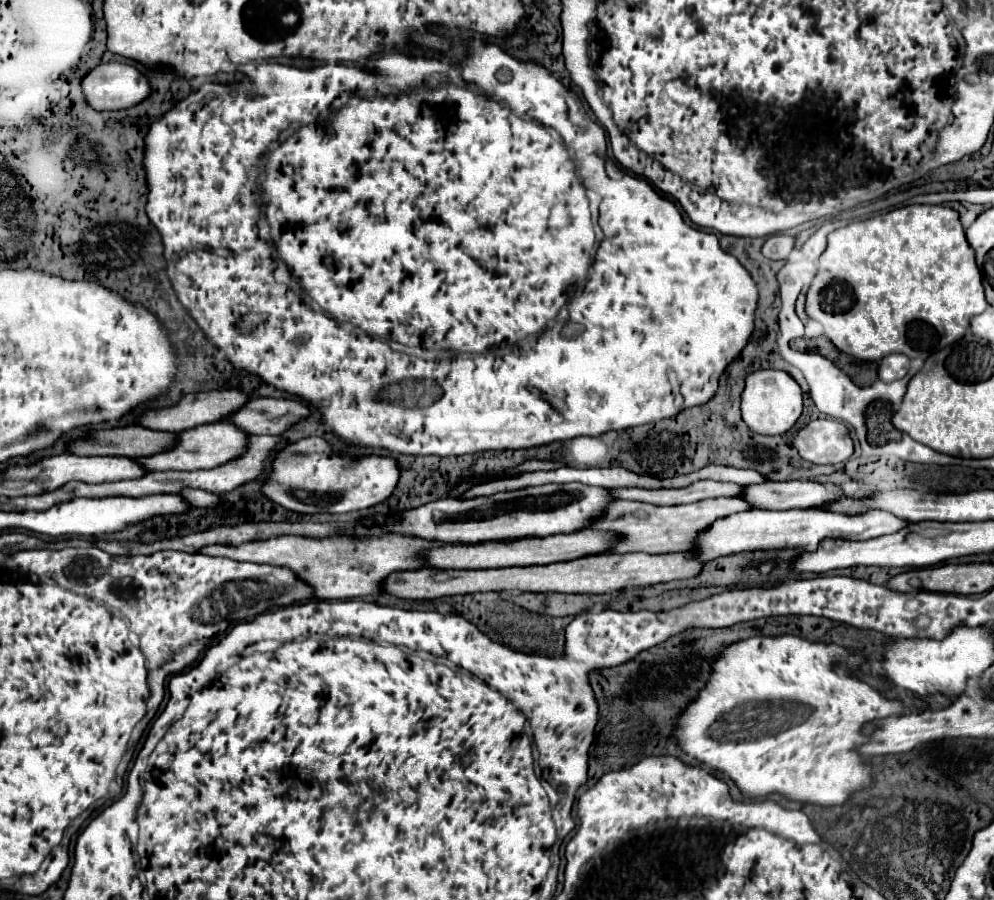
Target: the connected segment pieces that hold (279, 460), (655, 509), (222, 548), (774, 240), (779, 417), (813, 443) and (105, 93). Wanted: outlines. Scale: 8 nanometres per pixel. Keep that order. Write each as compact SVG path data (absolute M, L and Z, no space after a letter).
M305 438L281 448L273 460L267 480L261 486L261 494L299 514L345 514L371 508L391 496L399 480L397 462L383 456L349 458L335 454L323 438Z
M713 498L701 500L685 506L653 506L645 502L617 500L609 506L607 516L593 524L599 530L611 530L621 536L613 552L647 552L647 554L665 554L665 552L685 552L697 546L699 532L707 530L715 520L727 518L737 512L751 510L753 506L743 498Z
M385 534L383 538L307 538L307 536L273 536L239 546L213 544L203 546L199 554L225 556L231 560L263 562L271 566L287 566L295 576L313 590L319 600L351 600L377 594L381 580L395 570L417 570L423 562L417 560L417 552L425 546L441 546L439 542L423 542L421 538L407 538L399 534Z
M773 234L763 244L763 256L769 260L785 260L795 246L795 238L787 234Z
M759 370L747 376L745 390L741 396L741 414L745 424L763 436L785 434L795 426L803 410L803 394L799 384L781 370Z
M813 420L793 438L803 460L815 464L841 462L841 452L853 452L853 442L845 424L835 420Z
M109 62L83 78L83 92L95 110L125 110L143 102L151 94L151 84L133 64Z

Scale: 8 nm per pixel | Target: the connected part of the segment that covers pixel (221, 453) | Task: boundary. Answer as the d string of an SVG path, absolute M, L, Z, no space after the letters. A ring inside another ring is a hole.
M225 422L215 424L203 424L189 430L183 430L177 434L173 448L163 450L153 456L141 456L139 466L145 470L199 470L199 468L215 468L223 462L229 462L231 458L237 458L245 452L247 434L239 432L235 426Z

